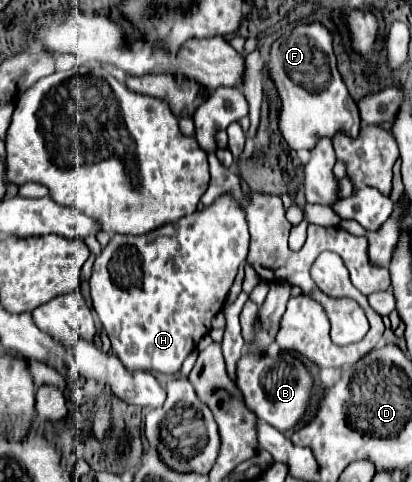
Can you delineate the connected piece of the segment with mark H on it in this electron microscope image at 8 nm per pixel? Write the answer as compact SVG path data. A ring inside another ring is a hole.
M219 196L211 206L197 210L173 224L163 224L145 236L115 234L93 264L89 280L93 308L107 330L111 350L131 370L177 374L187 354L209 334L211 320L223 308L239 264L249 248L249 228L243 204L233 196Z

